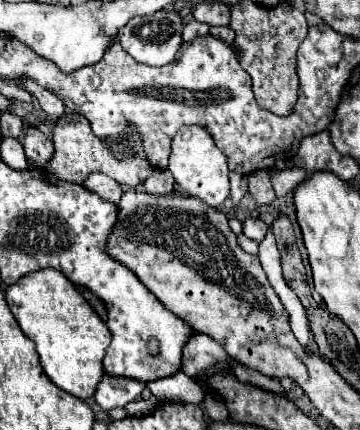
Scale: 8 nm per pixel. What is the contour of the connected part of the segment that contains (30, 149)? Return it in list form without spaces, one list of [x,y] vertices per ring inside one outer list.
[[[28,126],[26,134],[24,134],[24,152],[28,156],[28,160],[34,160],[36,166],[46,166],[48,158],[54,152],[54,146],[50,142],[50,138],[46,138],[36,126]]]

